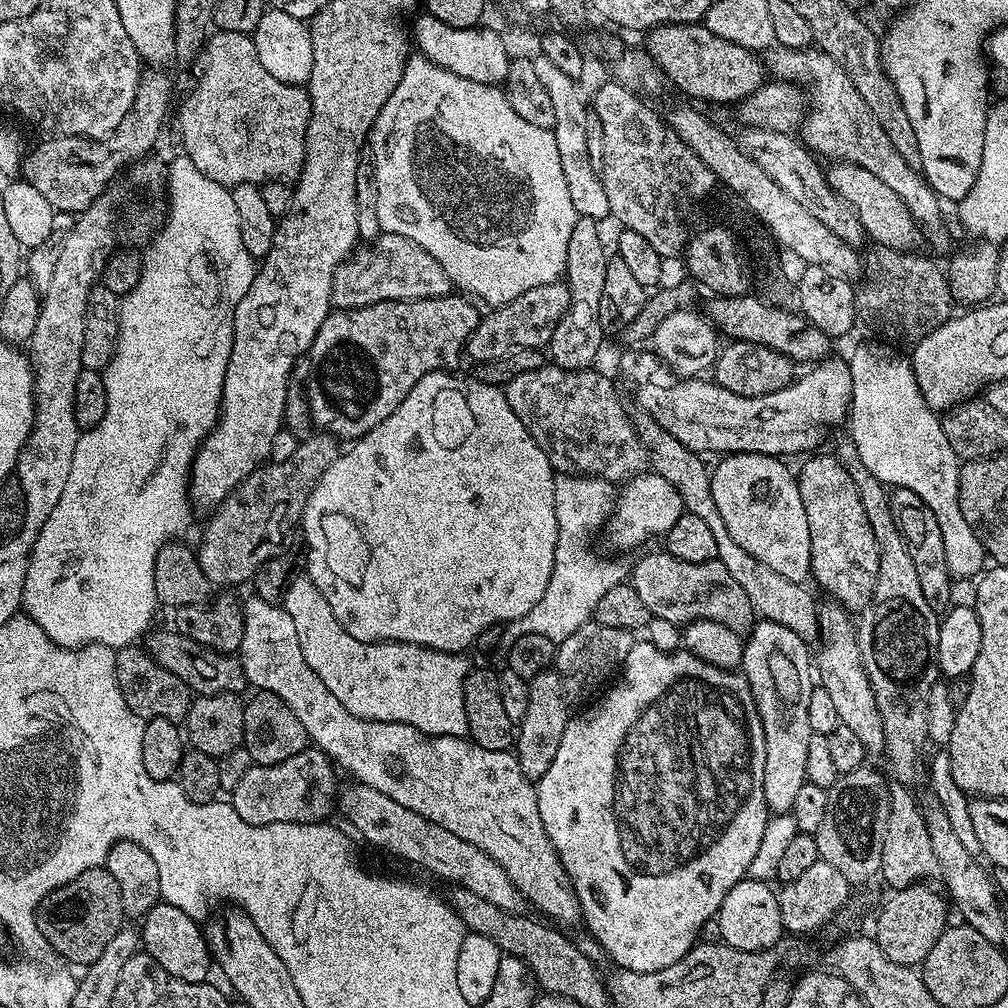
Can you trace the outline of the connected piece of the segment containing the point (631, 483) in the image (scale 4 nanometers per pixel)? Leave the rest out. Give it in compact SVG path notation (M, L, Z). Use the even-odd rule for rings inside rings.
M652 470L632 477L623 485L624 488L614 500L611 515L606 521L608 540L616 548L632 548L643 542L647 536L659 537L678 522L681 512L685 511L682 498L675 492L674 486ZM660 532L660 533L659 533Z

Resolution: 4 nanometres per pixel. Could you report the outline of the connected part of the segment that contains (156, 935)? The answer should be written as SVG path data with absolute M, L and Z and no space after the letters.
M158 903L142 917L142 948L166 974L182 978L182 982L202 984L209 979L208 971L213 971L214 961L208 951L206 932L199 928L193 917L187 916L178 906Z

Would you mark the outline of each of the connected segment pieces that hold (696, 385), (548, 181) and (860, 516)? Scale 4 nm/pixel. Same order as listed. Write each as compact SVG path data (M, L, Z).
M830 356L811 368L801 379L799 377L782 390L754 396L734 394L700 376L681 378L666 368L662 370L668 376L664 392L644 392L639 381L634 396L644 406L645 415L701 456L706 452L746 452L789 458L792 454L806 454L817 449L814 447L822 438L822 428L843 421L851 407L851 370L844 358Z
M409 59L404 65L404 73L398 86L382 106L376 123L372 126L370 148L371 144L372 160L376 163L376 220L381 224L381 229L413 240L419 248L429 252L442 266L442 270L446 270L457 289L465 288L460 290L477 301L485 300L488 306L499 306L518 298L518 294L526 294L526 290L534 286L561 279L566 262L566 246L570 246L570 230L574 230L578 217L574 202L570 202L570 190L566 190L566 174L562 174L558 142L552 131L539 129L526 122L525 118L520 118L499 87L467 80L454 74L449 68L439 68L431 60Z
M812 454L807 457L809 459L801 466L800 472L798 468L798 483L800 485L800 493L802 494L802 506L806 506L806 522L810 526L810 554L812 555L811 579L814 578L826 591L829 592L831 599L835 603L844 605L849 610L863 610L867 608L868 603L872 601L874 594L874 586L878 578L878 546L874 542L874 530L870 530L870 522L866 522L866 510L862 510L862 498L858 498L858 486L854 486L854 478L850 478L848 469L844 467L844 463L835 455L832 456L816 456Z

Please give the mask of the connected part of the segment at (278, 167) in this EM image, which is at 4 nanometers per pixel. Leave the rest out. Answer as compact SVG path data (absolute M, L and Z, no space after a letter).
M213 31L207 37L203 56L208 65L205 66L196 89L185 98L184 105L180 108L183 155L189 156L194 166L198 166L202 174L206 174L206 178L225 186L263 186L271 180L287 177L287 172L299 173L304 164L304 139L312 113L307 91L299 84L278 82L274 74L266 71L266 66L258 62L255 39L247 32Z

